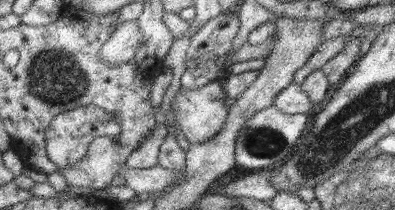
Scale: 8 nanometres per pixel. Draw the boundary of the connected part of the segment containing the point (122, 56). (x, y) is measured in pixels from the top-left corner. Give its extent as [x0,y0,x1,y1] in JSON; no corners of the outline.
[99,20,140,66]

